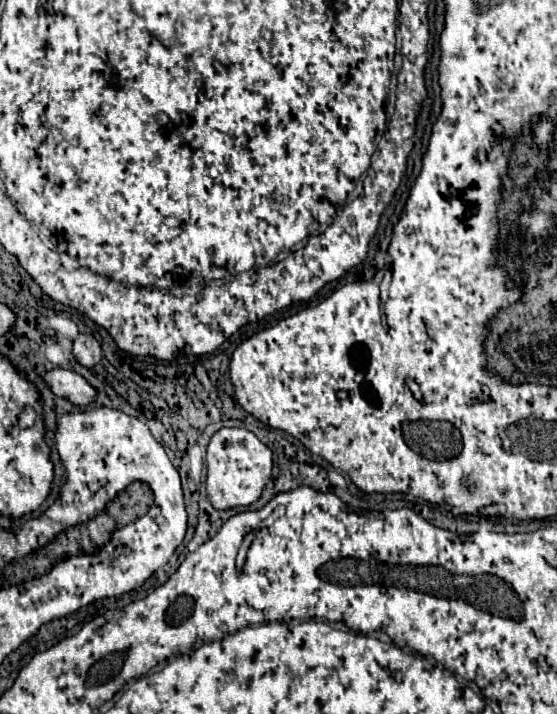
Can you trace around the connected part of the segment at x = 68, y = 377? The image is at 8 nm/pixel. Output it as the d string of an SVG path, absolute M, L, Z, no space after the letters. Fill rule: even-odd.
M52 368L42 374L42 380L56 396L68 398L70 402L74 402L78 406L86 406L96 398L96 390L80 374L76 374L72 370Z

